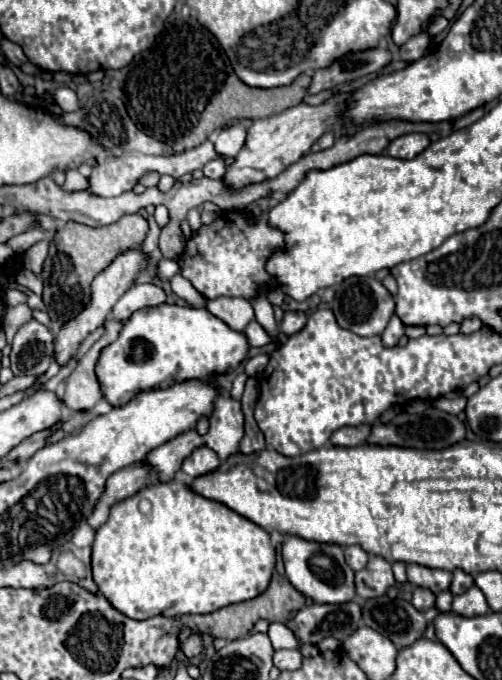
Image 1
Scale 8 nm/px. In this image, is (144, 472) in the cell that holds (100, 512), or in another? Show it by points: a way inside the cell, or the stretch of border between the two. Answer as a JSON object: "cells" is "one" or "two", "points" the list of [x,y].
{"cells":"one","points":[[112,491]]}

